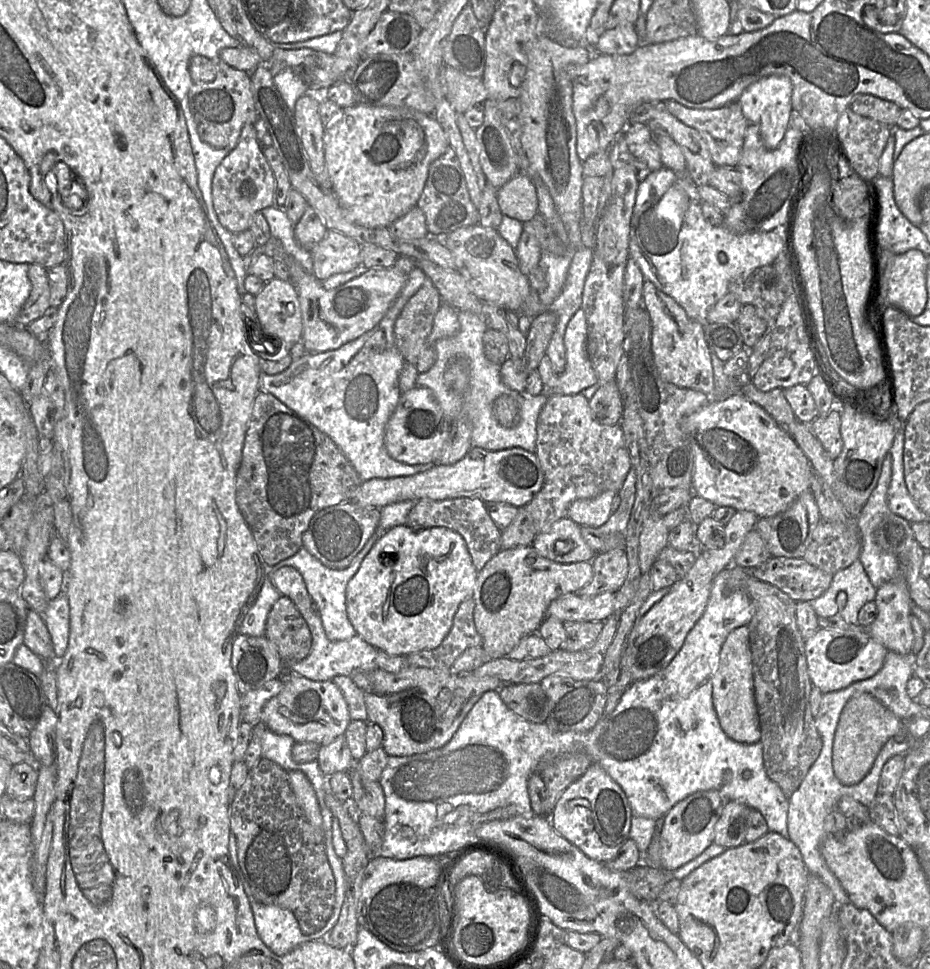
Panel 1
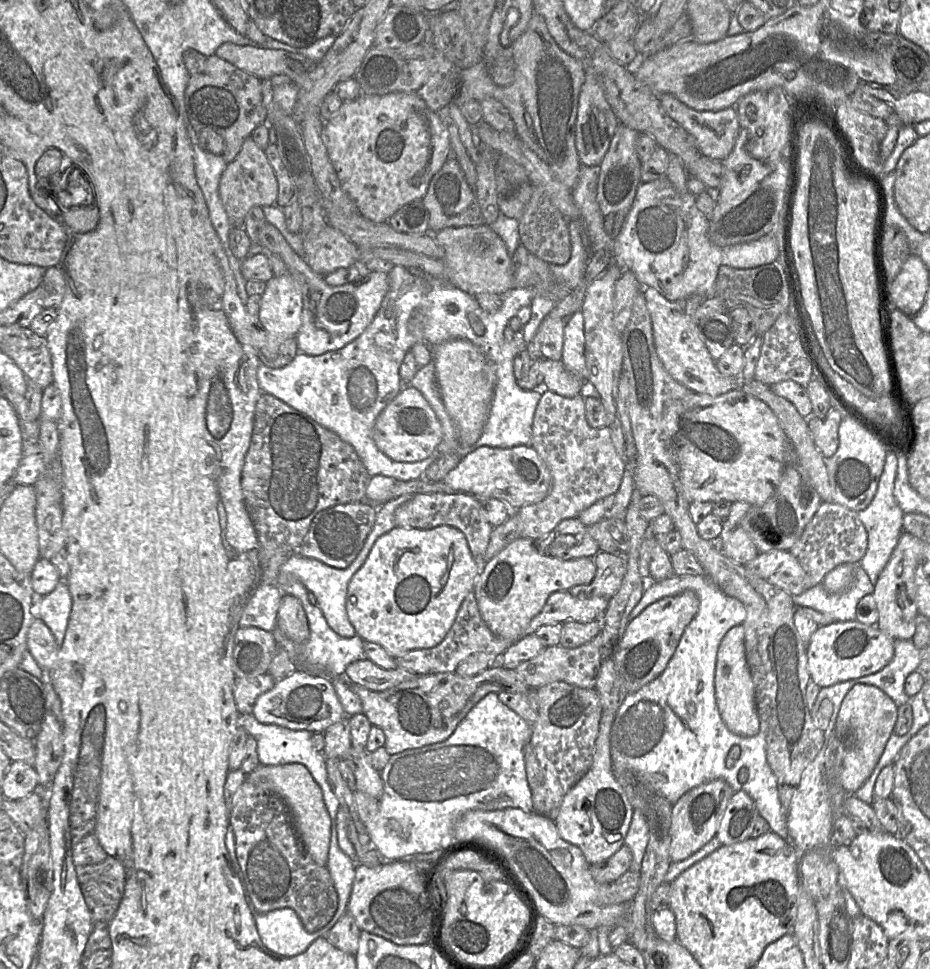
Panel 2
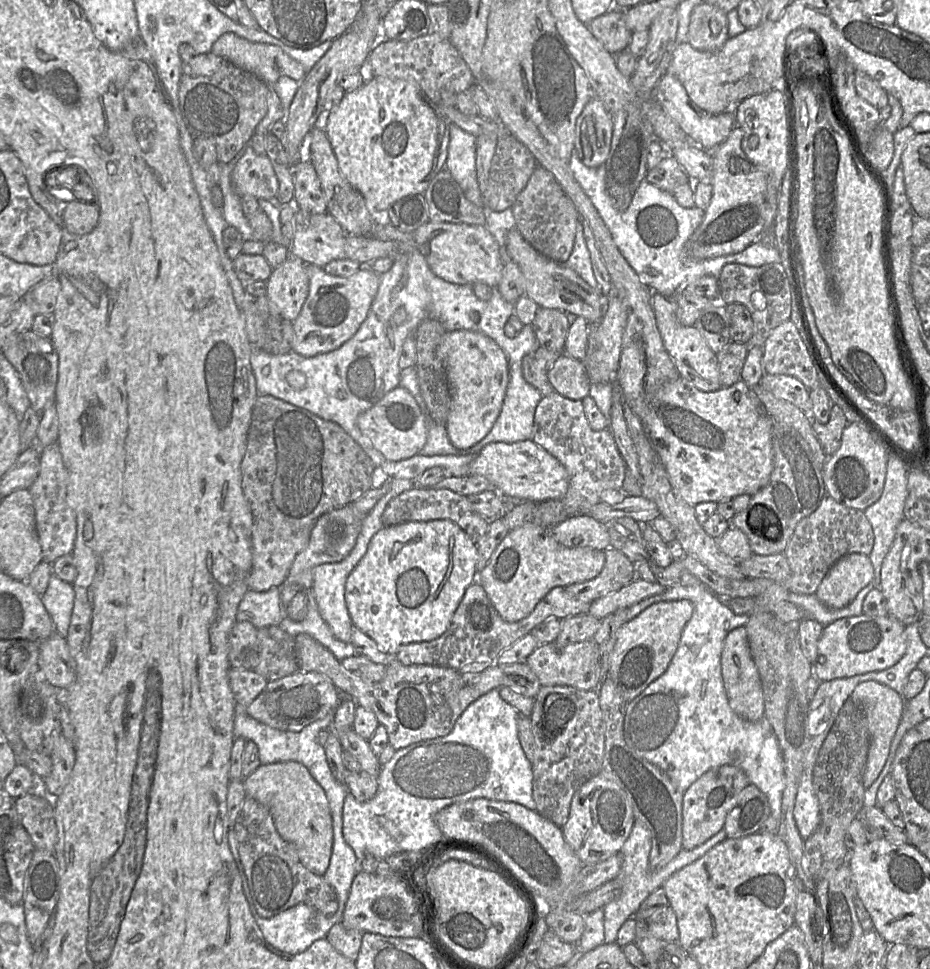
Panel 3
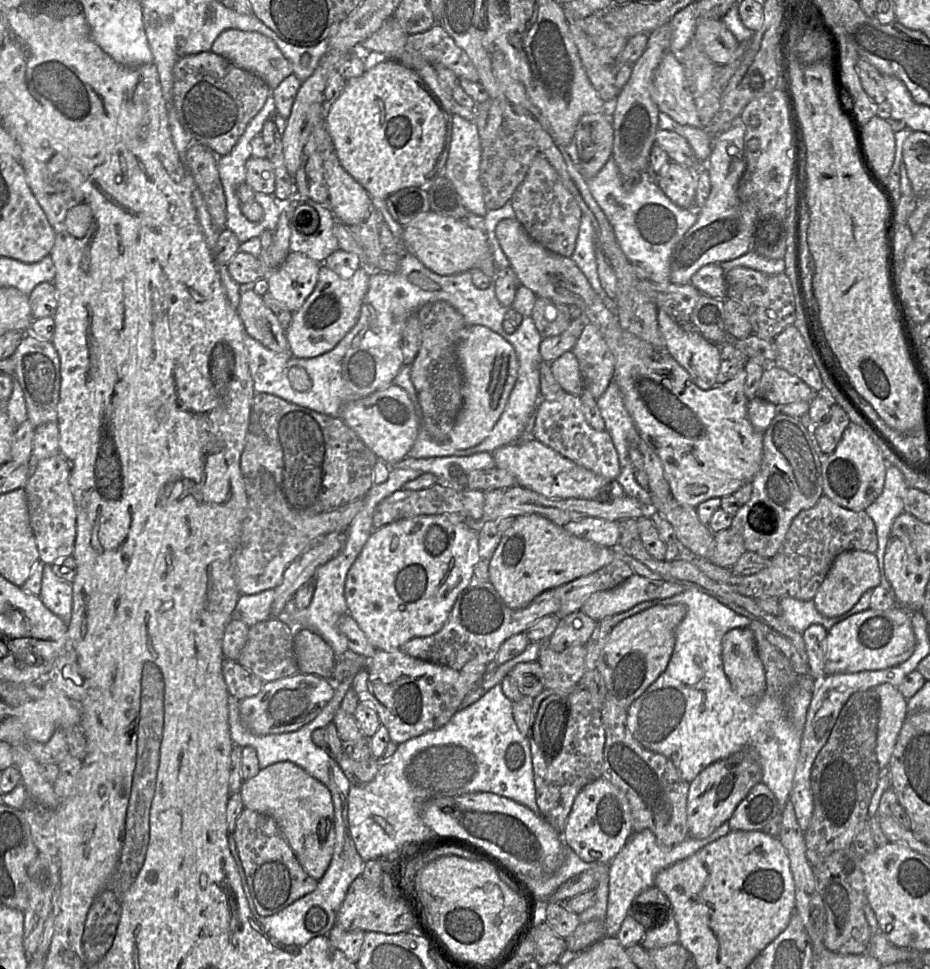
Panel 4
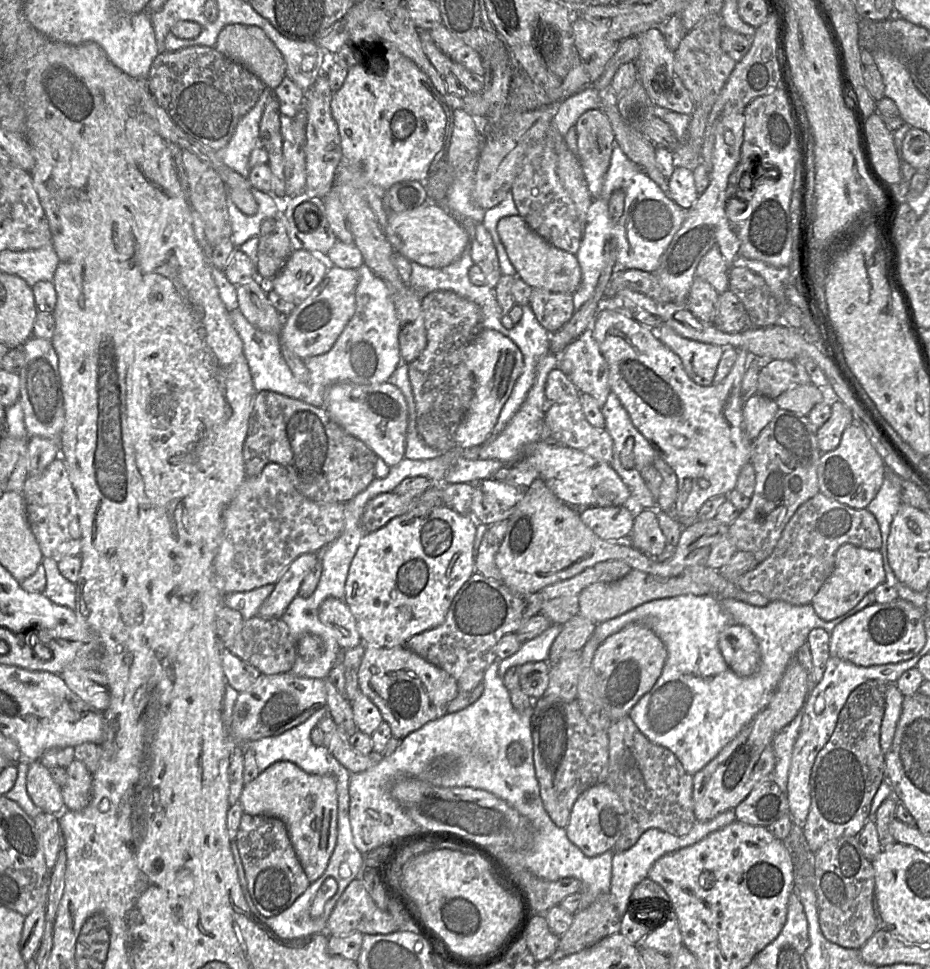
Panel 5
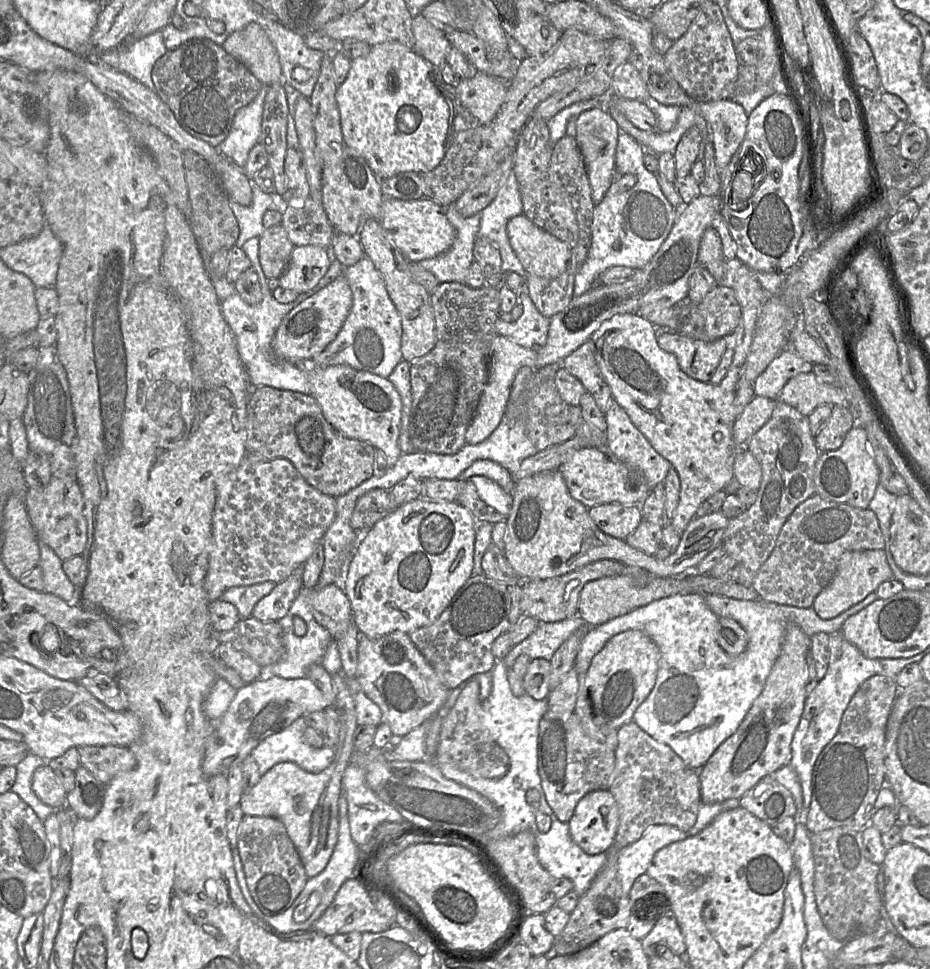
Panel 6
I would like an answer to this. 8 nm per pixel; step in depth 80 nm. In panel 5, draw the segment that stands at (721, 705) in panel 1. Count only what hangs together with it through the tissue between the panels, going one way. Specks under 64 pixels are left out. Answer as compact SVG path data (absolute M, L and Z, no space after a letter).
M738 624L727 626L719 635L718 645L726 664L736 675L748 677L759 669L760 648L747 627Z

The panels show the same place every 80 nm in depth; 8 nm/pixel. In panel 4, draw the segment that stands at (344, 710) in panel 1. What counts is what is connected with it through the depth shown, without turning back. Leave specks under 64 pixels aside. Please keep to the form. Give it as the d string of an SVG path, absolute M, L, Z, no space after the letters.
M299 672L265 682L261 690L240 702L240 718L245 727L256 735L292 732L315 719L335 694L335 684L310 673Z

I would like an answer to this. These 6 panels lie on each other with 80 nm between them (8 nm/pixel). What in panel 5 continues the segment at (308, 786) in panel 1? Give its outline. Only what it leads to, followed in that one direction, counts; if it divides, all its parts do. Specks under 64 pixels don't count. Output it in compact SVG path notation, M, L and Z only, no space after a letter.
M277 761L271 764L269 767L267 767L264 771L260 772L253 781L244 785L239 798L239 803L242 806L243 812L249 815L271 815L279 818L285 824L293 849L310 883L316 881L324 873L337 841L338 800L336 791L336 779L332 775L308 774L293 762Z

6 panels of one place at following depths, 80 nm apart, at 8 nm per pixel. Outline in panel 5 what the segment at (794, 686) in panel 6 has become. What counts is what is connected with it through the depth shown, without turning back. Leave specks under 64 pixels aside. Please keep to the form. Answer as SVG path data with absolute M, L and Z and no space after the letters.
M792 658L767 706L748 723L703 769L693 776L693 804L696 821L709 821L719 814L734 810L764 779L771 779L775 765L773 752L774 737L788 725L806 704L808 696L807 674L804 668Z

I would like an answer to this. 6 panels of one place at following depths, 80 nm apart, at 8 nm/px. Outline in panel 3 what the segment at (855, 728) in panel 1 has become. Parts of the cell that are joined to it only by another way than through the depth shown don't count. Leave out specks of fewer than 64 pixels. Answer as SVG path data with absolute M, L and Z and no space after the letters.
M863 682L856 686L850 698L863 711L870 737L867 762L862 782L867 789L879 776L887 760L892 739L898 729L906 700L893 689L877 682Z

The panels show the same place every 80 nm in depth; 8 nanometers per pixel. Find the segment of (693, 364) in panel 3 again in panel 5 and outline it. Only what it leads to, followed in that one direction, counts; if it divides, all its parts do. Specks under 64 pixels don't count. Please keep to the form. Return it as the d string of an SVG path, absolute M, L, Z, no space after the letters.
M667 325L652 330L656 337L680 358L687 375L695 383L701 386L713 384L724 353L722 346L685 338Z

